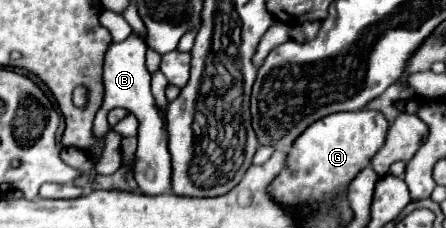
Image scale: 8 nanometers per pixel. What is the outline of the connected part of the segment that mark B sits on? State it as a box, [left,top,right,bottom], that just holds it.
[93,32,170,194]

